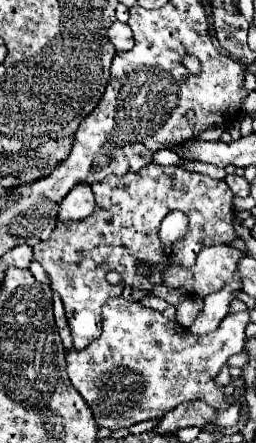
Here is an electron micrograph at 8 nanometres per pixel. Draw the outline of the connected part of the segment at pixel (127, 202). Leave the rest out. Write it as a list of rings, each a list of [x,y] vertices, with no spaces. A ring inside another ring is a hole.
[[[150,163],[138,173],[98,181],[92,185],[92,193],[96,197],[96,209],[90,217],[58,223],[50,239],[34,247],[34,259],[50,275],[52,291],[62,297],[76,349],[84,349],[100,337],[100,309],[110,297],[122,295],[124,285],[136,285],[142,289],[162,285],[162,275],[154,269],[158,263],[174,259],[186,267],[192,267],[196,253],[200,253],[202,247],[238,239],[232,227],[234,195],[224,181],[208,175],[190,173],[182,167],[162,167]],[[170,211],[182,211],[188,217],[188,229],[186,235],[172,245],[172,255],[166,255],[158,229]],[[140,263],[152,269],[150,277],[142,277],[138,273]],[[110,271],[120,273],[122,283],[110,285],[106,281],[106,273]]]

